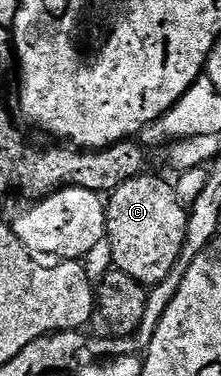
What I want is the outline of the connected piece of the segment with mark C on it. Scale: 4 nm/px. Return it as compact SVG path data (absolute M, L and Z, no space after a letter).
M152 172L127 180L108 195L105 208L105 237L111 244L113 266L146 288L157 286L183 252L188 219L188 209L180 202L172 181L164 182Z

